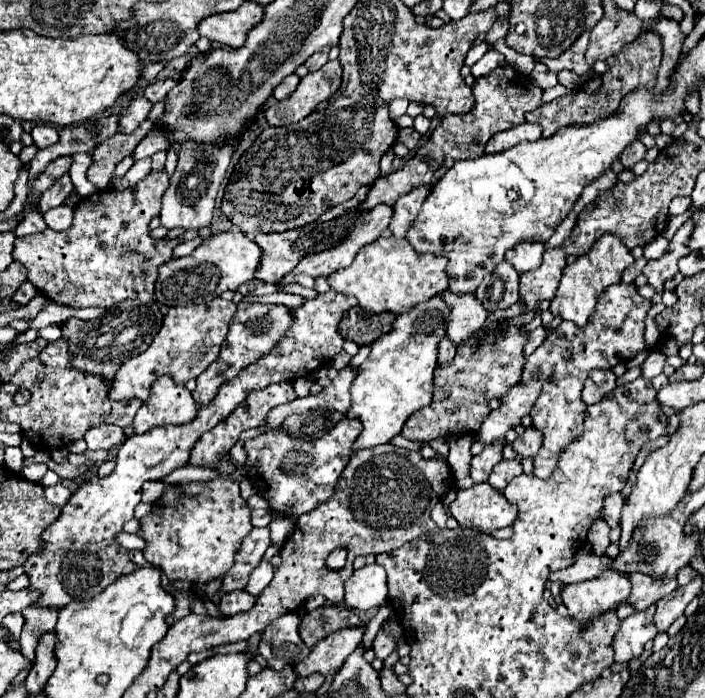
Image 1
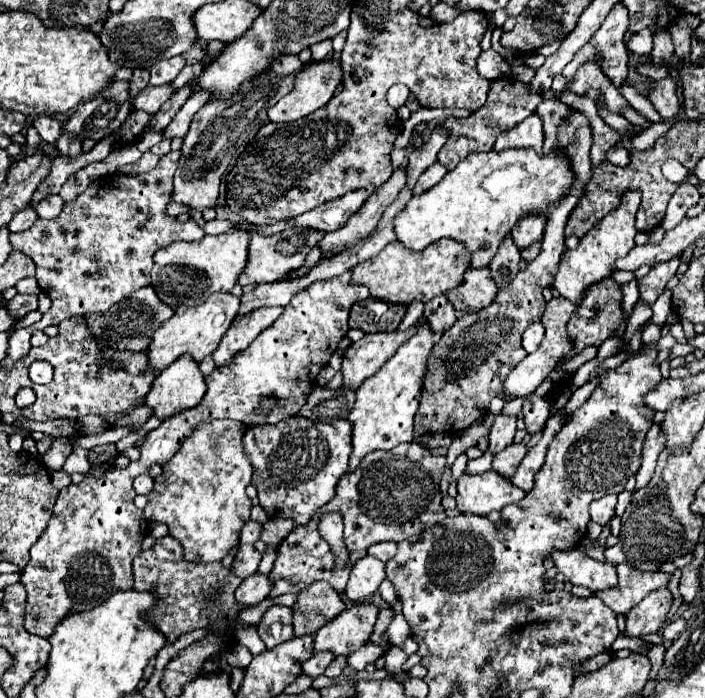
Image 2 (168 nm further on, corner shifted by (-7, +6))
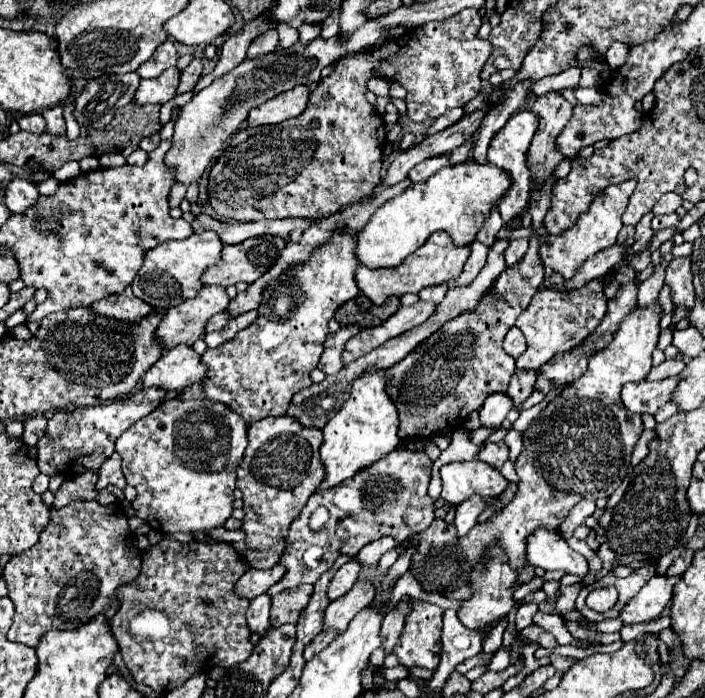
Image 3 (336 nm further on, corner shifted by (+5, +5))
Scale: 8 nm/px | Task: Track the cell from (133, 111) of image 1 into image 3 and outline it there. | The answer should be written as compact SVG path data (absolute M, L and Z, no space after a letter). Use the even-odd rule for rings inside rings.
M172 66L156 78L142 80L136 90L134 100L138 104L164 104L176 96L178 78L180 78L180 70L178 66Z

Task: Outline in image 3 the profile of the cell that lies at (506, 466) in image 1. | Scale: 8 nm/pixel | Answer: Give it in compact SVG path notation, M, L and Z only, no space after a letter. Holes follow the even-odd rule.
M486 442L484 448L480 448L480 452L478 452L476 458L500 470L502 464L508 460L508 446L504 442L496 442L496 444Z

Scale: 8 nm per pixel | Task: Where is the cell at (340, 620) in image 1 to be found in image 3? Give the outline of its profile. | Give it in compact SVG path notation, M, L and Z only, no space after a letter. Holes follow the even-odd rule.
M302 584L296 590L286 590L272 596L272 610L270 610L272 626L282 626L288 622L296 624L304 606L308 606L310 596L312 596L312 584Z

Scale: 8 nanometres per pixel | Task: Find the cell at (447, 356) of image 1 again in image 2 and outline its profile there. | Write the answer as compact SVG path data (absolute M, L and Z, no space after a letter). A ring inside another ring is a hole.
M440 295L440 297L434 297L432 301L428 301L426 309L424 309L424 317L430 321L432 331L438 337L456 323L456 311L454 311L452 303L446 299L446 295Z

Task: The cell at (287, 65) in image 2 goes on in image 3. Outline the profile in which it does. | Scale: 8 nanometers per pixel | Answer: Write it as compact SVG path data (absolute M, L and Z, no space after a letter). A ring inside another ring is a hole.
M266 30L264 34L260 34L258 38L252 40L252 44L248 48L248 58L272 54L276 48L278 48L278 32L276 30Z

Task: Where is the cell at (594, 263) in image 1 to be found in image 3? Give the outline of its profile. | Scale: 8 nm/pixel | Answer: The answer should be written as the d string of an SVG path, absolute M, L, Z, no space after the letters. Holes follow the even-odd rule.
M626 180L614 186L606 186L590 204L590 208L580 214L580 218L576 220L576 224L572 228L568 228L562 234L539 236L531 227L520 227L520 230L511 230L511 228L504 226L497 234L498 239L510 236L510 239L527 238L531 237L540 238L540 256L542 256L542 264L550 266L552 270L560 272L564 278L572 278L572 274L576 272L576 268L590 256L594 256L596 252L614 246L616 244L616 236L622 228L622 214L628 206L628 198L632 196L632 190L636 188L636 180Z

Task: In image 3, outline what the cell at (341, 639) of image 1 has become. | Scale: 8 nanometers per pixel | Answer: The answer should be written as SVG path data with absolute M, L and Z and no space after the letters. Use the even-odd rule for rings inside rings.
M356 580L356 586L352 586L348 594L328 604L324 616L324 628L332 626L334 630L344 632L350 620L372 602L374 594L376 594L376 586L370 580Z

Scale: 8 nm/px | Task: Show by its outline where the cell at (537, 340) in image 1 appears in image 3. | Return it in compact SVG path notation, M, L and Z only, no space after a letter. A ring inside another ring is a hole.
M512 326L512 328L508 330L508 334L506 334L506 338L504 338L504 350L506 350L510 356L514 356L514 358L518 358L518 356L526 350L526 340L524 340L522 332L520 332L516 326Z

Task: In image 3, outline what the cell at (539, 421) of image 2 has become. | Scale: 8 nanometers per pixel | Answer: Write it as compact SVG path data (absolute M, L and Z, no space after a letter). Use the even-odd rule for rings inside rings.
M516 370L512 374L508 384L508 396L514 400L514 406L520 406L532 394L534 382L536 382L534 370Z

